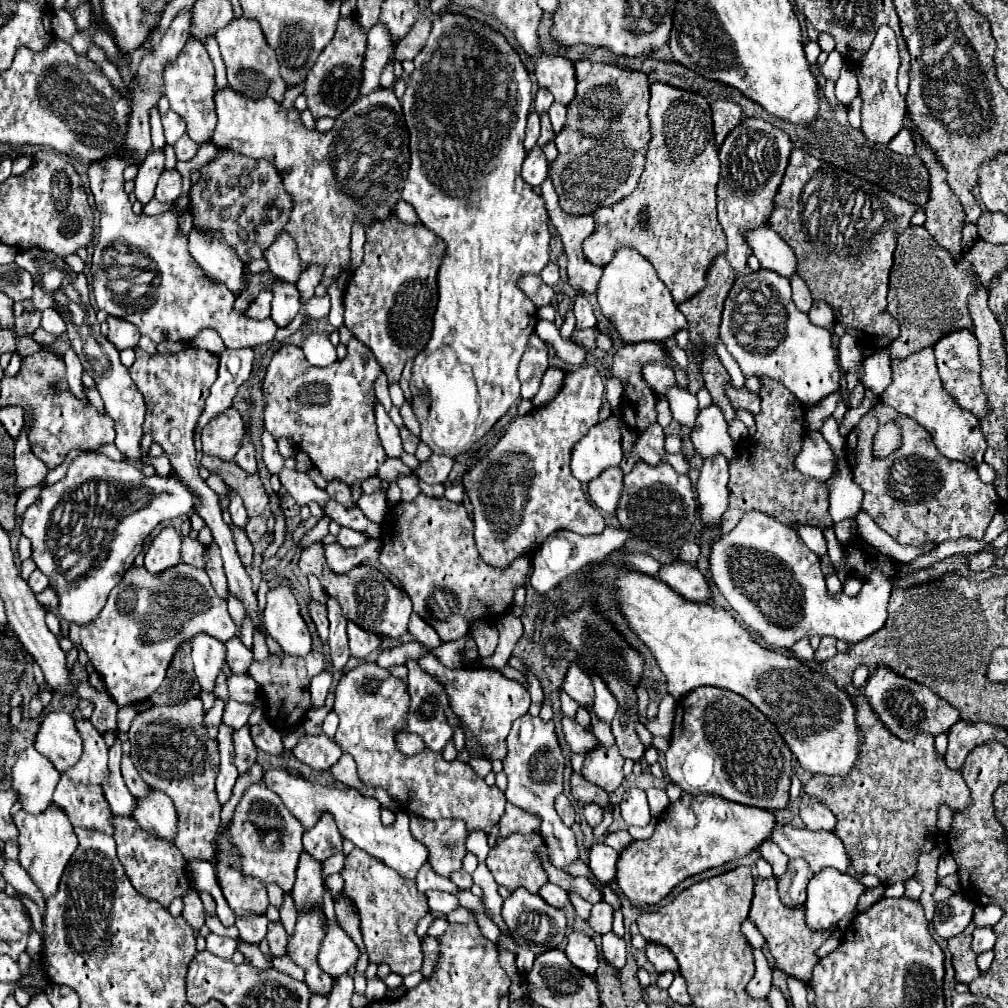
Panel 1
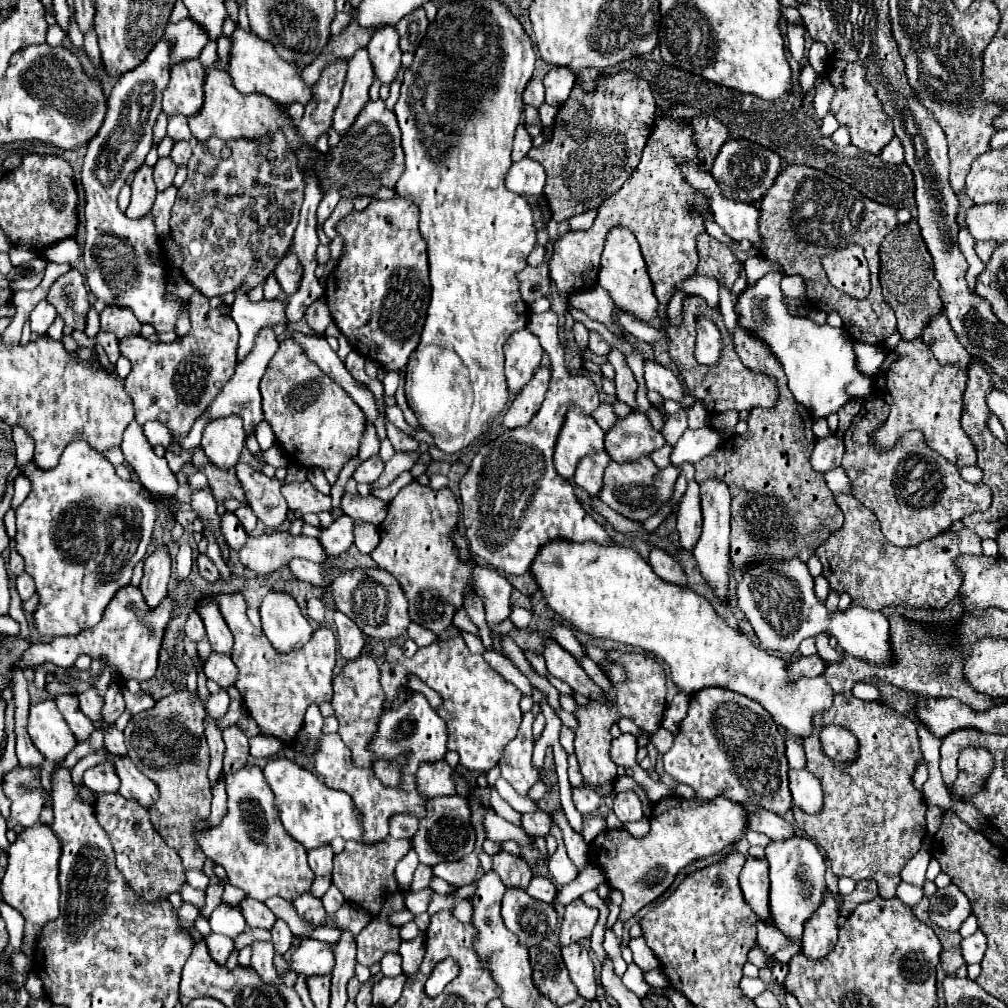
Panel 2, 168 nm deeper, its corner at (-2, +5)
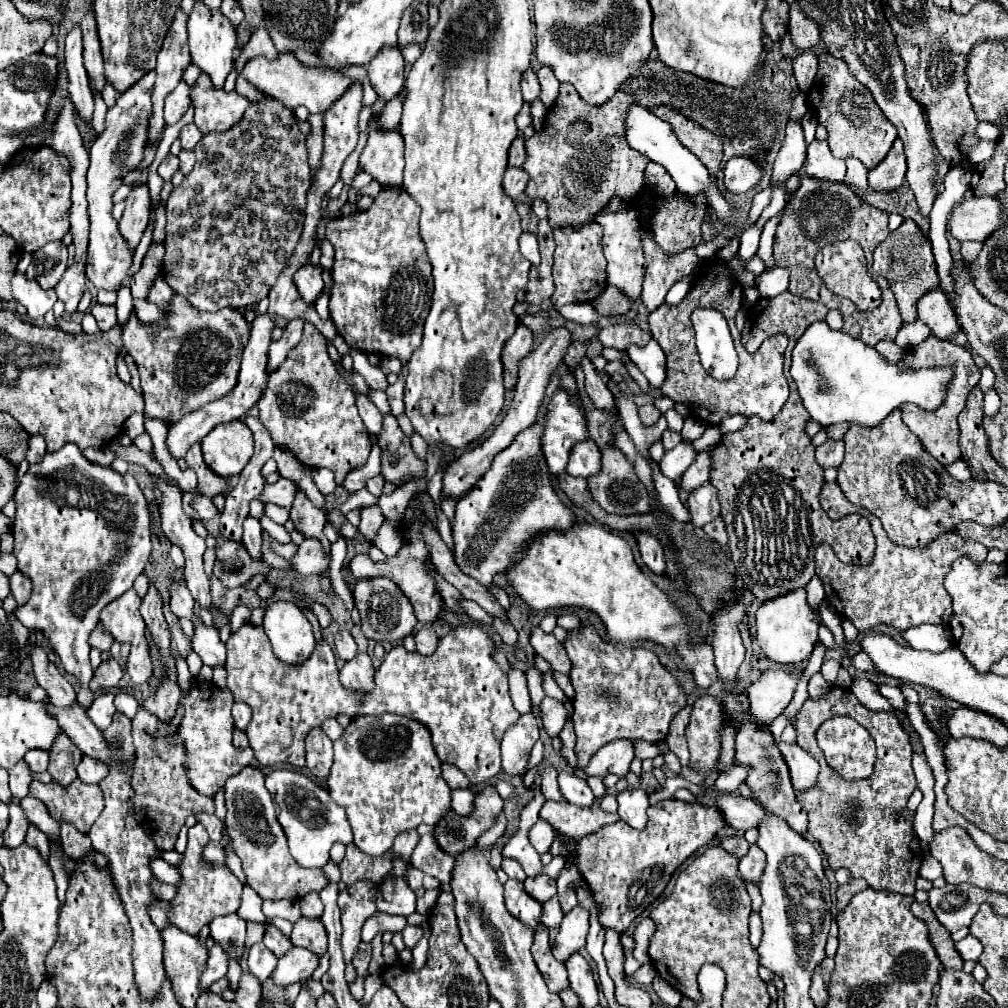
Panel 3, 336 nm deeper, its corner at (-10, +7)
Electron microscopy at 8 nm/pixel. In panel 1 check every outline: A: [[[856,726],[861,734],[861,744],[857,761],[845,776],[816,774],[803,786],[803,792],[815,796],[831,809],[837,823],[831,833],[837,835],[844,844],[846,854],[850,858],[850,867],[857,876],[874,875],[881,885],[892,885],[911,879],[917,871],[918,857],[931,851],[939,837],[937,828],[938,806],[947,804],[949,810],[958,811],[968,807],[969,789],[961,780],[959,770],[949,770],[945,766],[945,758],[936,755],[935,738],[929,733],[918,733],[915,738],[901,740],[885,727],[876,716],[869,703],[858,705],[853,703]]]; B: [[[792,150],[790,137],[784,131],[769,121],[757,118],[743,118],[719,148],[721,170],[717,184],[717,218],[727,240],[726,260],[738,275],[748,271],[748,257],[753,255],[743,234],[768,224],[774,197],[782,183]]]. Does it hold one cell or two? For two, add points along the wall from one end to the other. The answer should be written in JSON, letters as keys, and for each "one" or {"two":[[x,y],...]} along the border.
{"A":"one","B":"one"}

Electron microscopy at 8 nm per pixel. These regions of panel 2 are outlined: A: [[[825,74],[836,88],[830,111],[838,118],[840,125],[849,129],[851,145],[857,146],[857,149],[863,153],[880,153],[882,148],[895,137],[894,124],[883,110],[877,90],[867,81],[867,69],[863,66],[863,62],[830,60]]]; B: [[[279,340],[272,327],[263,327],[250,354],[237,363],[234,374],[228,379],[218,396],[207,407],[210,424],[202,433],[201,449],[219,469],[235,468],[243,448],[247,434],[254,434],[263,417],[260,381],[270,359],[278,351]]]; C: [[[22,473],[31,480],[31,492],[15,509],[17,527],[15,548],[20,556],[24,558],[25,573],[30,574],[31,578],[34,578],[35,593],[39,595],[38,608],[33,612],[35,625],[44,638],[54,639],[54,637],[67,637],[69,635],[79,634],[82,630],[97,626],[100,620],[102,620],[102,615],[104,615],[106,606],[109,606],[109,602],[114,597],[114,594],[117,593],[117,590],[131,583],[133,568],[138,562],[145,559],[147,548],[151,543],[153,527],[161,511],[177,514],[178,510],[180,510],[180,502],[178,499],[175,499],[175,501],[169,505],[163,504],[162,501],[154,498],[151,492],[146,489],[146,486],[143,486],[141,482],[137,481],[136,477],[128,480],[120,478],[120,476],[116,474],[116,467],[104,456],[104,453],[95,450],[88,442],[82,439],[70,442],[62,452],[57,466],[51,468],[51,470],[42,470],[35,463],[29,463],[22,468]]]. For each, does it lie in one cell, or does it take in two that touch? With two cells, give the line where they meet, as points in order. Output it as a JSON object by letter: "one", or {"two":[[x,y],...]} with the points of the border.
{"A":"one","B":{"two":[[211,419],[233,413],[242,420],[242,426],[246,434]]},"C":"one"}

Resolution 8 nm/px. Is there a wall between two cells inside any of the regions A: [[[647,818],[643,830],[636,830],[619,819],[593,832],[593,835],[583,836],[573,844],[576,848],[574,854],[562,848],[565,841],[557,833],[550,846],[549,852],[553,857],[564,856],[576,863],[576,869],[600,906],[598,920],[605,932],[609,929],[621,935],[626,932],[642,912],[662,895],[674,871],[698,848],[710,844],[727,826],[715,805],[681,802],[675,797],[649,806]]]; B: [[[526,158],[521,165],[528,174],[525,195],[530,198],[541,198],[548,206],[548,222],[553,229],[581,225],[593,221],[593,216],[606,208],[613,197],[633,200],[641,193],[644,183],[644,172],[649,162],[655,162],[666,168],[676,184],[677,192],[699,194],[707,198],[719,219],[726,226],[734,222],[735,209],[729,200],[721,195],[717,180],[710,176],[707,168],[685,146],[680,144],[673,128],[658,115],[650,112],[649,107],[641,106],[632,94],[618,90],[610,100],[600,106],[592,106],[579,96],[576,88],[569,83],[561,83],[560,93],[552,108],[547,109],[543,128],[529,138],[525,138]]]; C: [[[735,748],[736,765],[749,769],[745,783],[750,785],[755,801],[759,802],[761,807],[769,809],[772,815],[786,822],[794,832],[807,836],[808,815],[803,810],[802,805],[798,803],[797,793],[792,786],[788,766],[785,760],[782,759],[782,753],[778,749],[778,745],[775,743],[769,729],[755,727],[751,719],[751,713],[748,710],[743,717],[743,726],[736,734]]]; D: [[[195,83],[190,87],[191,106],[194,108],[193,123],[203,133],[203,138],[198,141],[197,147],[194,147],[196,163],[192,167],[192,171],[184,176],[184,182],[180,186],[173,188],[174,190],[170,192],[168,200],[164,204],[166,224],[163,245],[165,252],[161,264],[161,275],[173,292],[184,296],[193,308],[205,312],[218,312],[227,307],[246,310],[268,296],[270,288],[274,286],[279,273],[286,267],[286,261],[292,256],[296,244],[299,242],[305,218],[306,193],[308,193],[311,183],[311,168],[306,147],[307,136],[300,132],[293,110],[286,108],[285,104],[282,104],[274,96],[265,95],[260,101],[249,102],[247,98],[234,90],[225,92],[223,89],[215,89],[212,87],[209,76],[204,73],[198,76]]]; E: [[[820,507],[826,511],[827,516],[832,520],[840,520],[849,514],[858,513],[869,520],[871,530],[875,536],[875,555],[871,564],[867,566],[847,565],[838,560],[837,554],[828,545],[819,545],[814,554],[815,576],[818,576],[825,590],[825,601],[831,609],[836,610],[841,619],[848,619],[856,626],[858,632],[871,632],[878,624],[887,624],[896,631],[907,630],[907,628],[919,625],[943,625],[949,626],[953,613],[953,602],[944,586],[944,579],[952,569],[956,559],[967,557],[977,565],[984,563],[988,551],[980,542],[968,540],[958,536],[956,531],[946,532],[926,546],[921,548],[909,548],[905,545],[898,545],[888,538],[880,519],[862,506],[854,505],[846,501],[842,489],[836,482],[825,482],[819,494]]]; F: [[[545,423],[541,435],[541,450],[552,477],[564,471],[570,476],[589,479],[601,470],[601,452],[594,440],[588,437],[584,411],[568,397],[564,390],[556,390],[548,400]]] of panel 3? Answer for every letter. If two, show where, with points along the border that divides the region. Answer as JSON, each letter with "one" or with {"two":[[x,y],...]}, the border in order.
{"A":"one","B":{"two":[[635,102],[628,108],[624,118],[624,139],[634,150],[639,151],[649,161]]},"C":"one","D":{"two":[[250,102],[241,118],[231,127],[223,132],[211,131],[203,135]]},"E":"one","F":{"two":[[588,437],[581,439],[570,449],[565,470]]}}

